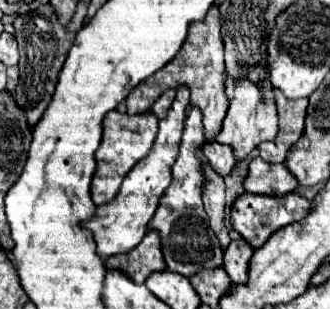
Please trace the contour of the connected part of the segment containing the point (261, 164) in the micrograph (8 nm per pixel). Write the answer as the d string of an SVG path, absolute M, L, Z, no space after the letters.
M254 158L248 164L248 176L244 178L244 190L250 194L284 196L298 186L296 178L284 164L268 164L262 158Z

